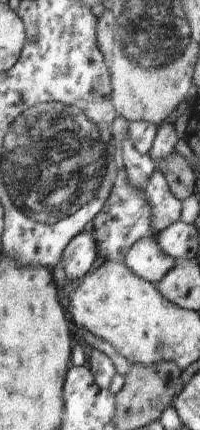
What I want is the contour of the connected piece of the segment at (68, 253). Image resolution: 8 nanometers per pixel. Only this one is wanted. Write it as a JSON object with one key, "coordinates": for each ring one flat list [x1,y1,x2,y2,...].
{"coordinates":[[89,227,67,243,61,259,66,277,71,281,81,281,91,269,91,265,95,263,98,255,97,244,92,229]]}

